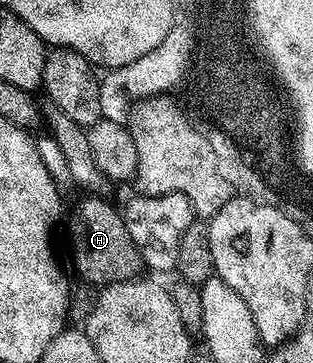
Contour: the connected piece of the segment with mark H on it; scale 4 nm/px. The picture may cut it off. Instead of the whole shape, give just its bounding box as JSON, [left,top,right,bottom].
[70,194,144,286]

